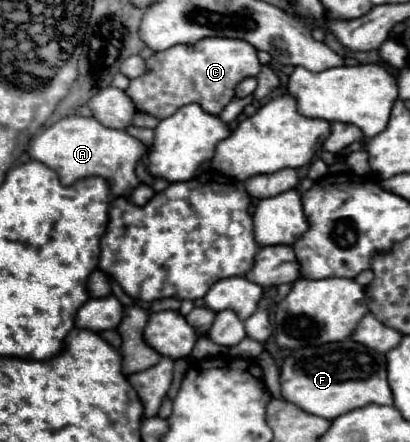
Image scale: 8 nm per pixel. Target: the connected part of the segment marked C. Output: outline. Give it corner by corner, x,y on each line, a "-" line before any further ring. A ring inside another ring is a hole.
204,38
194,46
178,44
168,50
156,52
152,58
148,58
148,66
148,74
130,80
126,94
134,100
140,112
152,114
158,120
172,116
180,106
192,102
218,116
222,108
232,100
236,84
248,76
258,76
262,68
258,50
244,40
232,38

